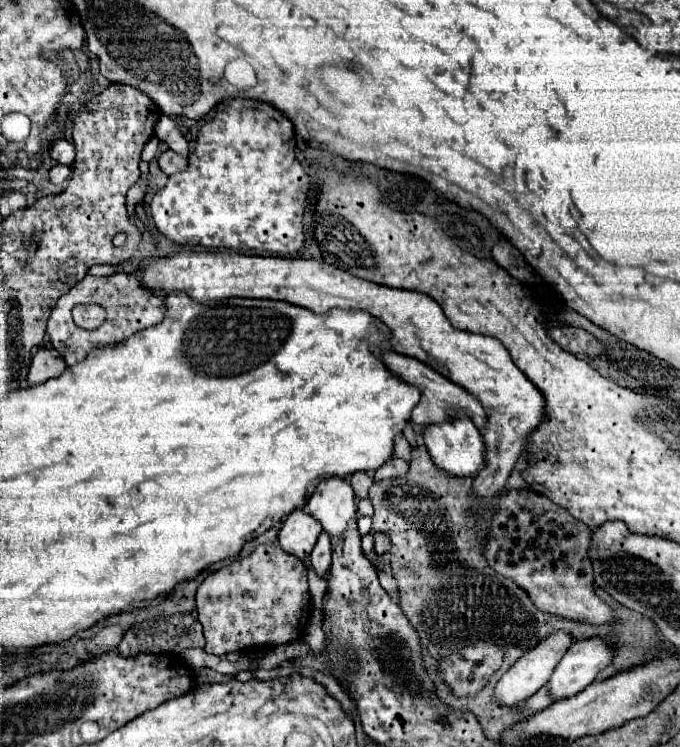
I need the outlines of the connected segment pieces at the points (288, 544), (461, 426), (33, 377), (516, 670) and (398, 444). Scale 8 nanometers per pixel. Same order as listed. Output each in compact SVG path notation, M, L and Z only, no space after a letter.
M295 509L279 531L279 545L283 551L305 561L311 555L311 549L315 547L321 531L323 529L319 521L315 521L301 509Z
M461 415L453 423L429 425L423 439L433 463L451 477L475 477L485 467L485 443L469 417Z
M39 349L31 359L31 369L27 373L27 383L41 385L51 377L59 377L65 371L65 361L55 349Z
M555 633L553 637L547 637L545 641L541 641L535 649L527 651L519 661L515 661L509 671L495 683L493 689L493 701L497 701L499 705L515 705L519 701L525 701L527 697L531 697L533 693L537 693L551 677L557 661L563 657L563 653L567 651L567 647L573 643L573 639L569 637L569 633Z
M399 435L395 439L395 457L401 457L403 461L411 463L411 447L409 447L409 443L407 443L407 439L403 435Z

